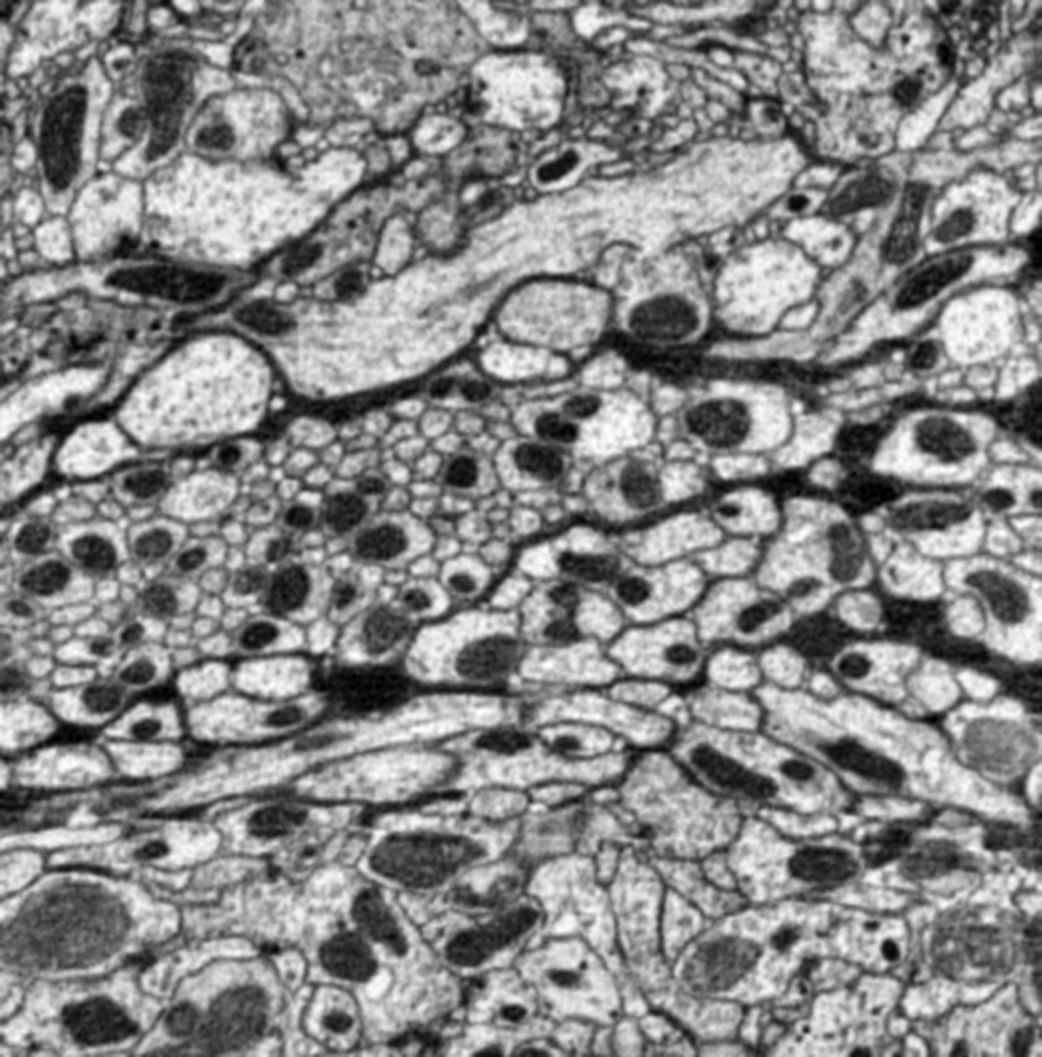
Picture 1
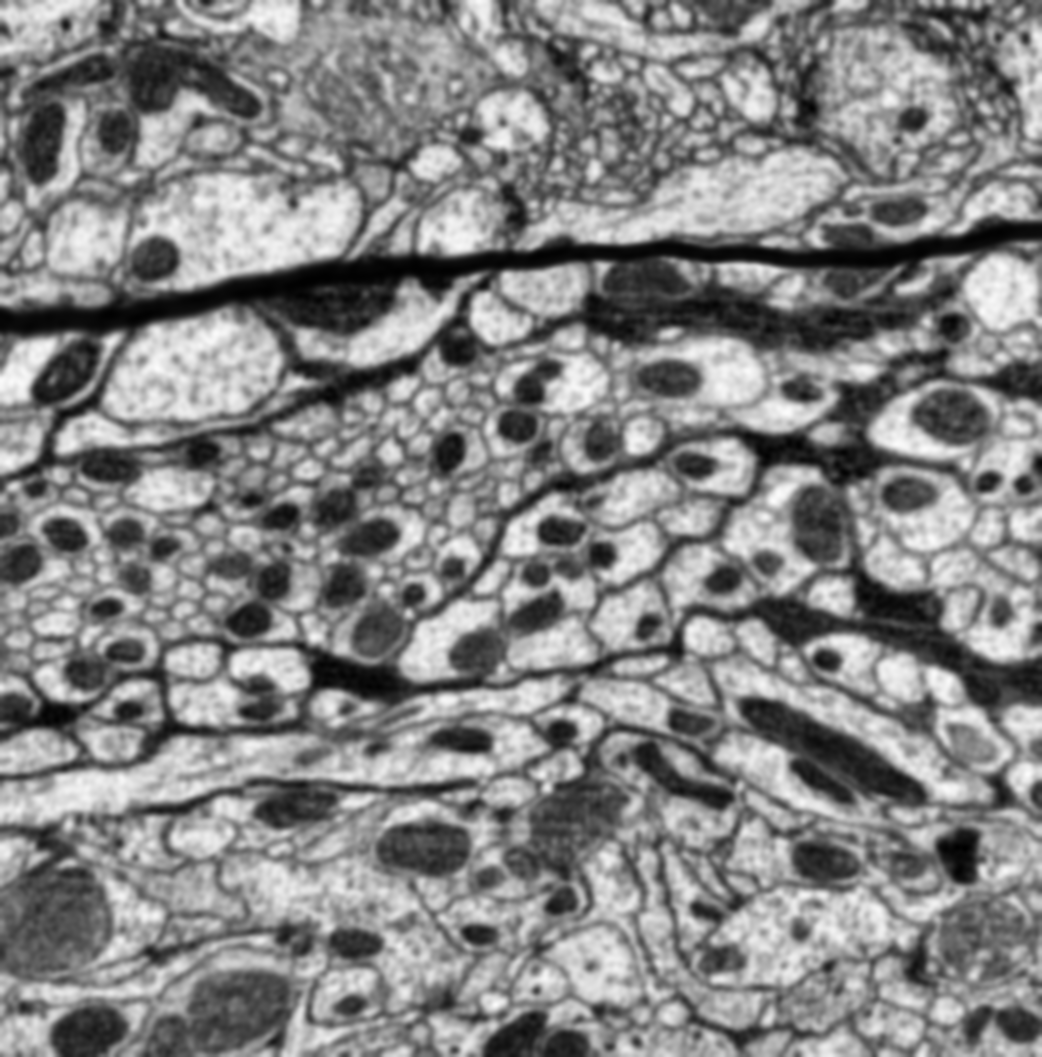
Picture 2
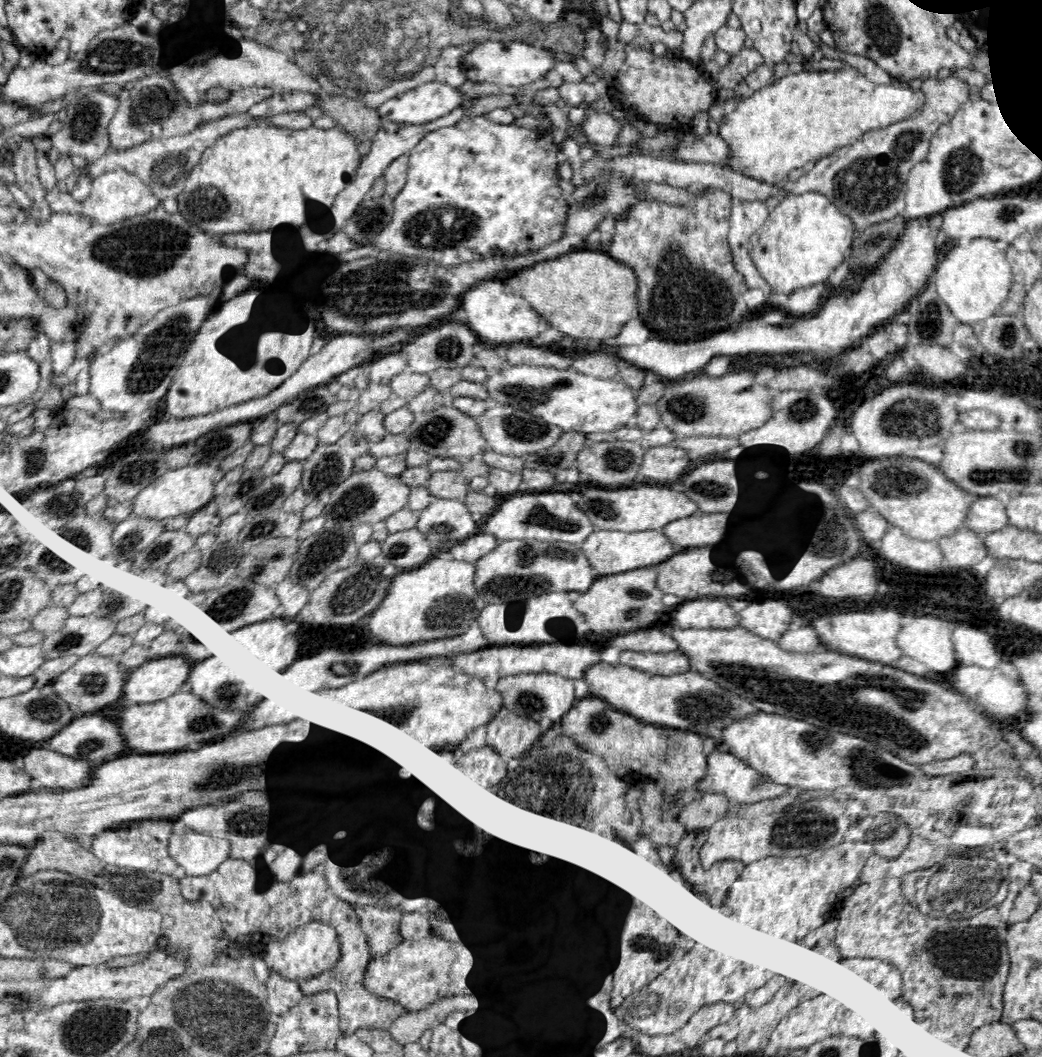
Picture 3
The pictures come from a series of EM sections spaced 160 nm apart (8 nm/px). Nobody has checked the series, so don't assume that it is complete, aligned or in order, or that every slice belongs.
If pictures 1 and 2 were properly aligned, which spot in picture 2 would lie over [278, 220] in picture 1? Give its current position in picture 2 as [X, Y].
[284, 257]

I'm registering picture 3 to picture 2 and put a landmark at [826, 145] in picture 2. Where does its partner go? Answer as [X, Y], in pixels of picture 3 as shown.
[827, 82]

